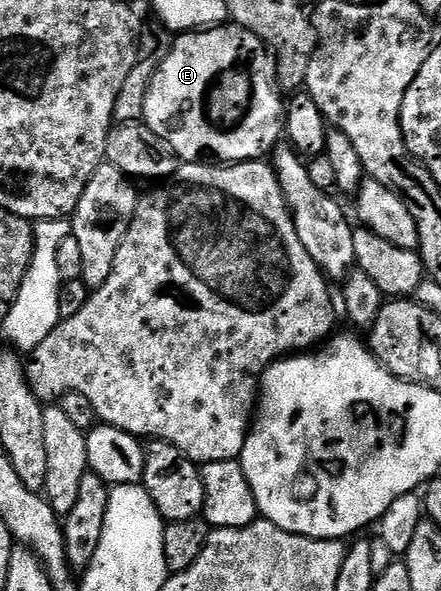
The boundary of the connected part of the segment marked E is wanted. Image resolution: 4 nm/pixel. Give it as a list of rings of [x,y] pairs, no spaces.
[[[219,26],[217,28],[207,28],[201,32],[188,32],[179,35],[175,40],[178,41],[171,46],[170,53],[162,60],[162,65],[159,63],[155,67],[154,76],[150,80],[144,110],[140,113],[144,123],[153,132],[160,134],[160,138],[164,138],[164,142],[168,142],[168,146],[172,146],[172,150],[178,155],[179,161],[182,162],[198,162],[203,158],[213,158],[218,162],[245,162],[269,157],[274,149],[279,147],[280,141],[283,139],[286,131],[285,118],[288,107],[287,101],[278,87],[278,66],[271,49],[264,46],[263,41],[259,40],[256,34],[252,34],[246,28],[237,26]]]

